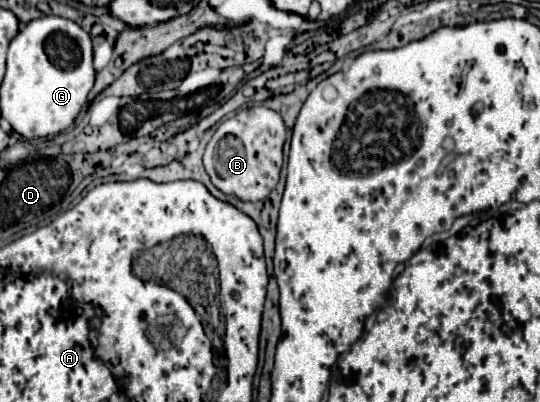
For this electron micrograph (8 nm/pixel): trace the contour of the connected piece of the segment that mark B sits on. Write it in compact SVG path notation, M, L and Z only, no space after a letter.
M266 106L240 110L236 116L224 120L214 132L204 152L204 168L220 192L236 194L240 200L250 202L264 200L278 182L284 140L286 126L278 112Z

